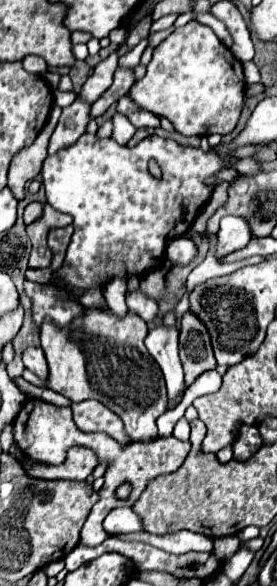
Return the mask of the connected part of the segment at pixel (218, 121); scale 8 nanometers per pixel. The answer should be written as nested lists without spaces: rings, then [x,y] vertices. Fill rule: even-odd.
[[[191,20],[169,34],[155,50],[145,78],[129,90],[131,98],[161,118],[169,118],[185,136],[227,134],[237,126],[243,108],[245,78],[241,62],[217,38],[213,28]]]

